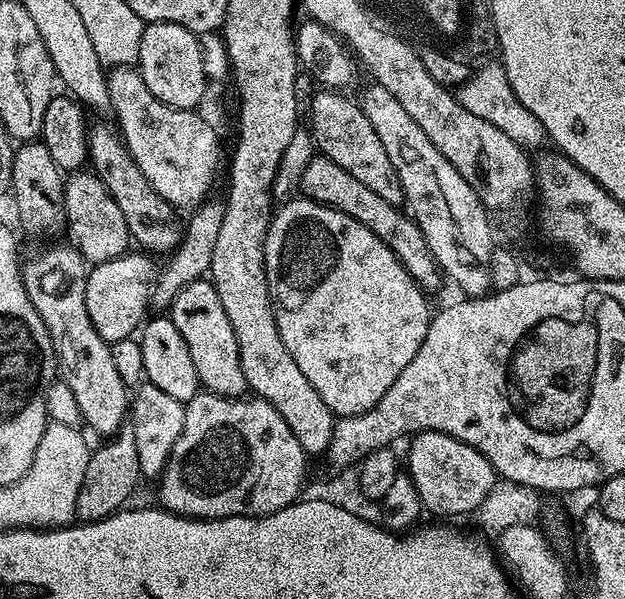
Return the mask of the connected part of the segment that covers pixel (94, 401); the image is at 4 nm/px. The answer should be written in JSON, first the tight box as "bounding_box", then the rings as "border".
{"bounding_box":[23,245,130,436],"border":[[[72,245],[49,246],[23,266],[25,291],[35,304],[35,312],[47,324],[47,332],[57,353],[57,369],[79,406],[81,421],[97,434],[113,436],[127,422],[130,391],[119,380],[110,343],[101,338],[87,314],[84,296],[87,263]]]}

